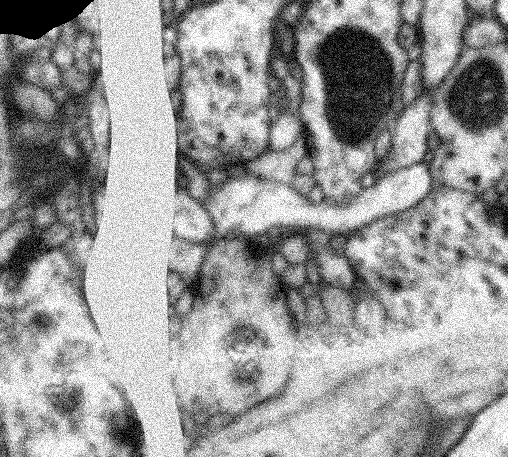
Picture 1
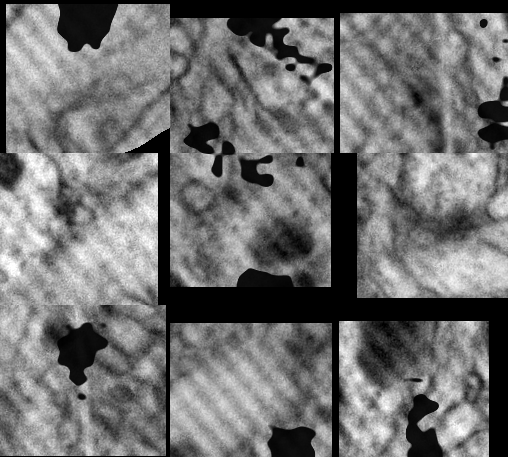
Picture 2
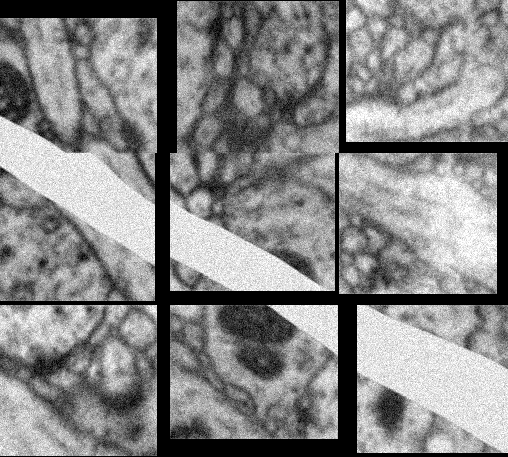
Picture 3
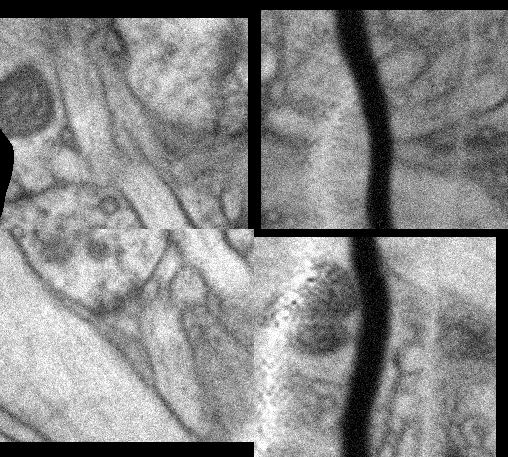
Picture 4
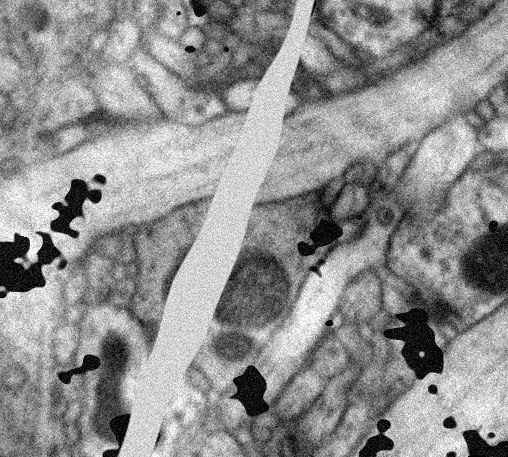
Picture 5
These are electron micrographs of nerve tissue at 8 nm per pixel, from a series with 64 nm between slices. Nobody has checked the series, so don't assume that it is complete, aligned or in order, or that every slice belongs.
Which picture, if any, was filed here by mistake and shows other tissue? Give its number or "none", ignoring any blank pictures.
none

